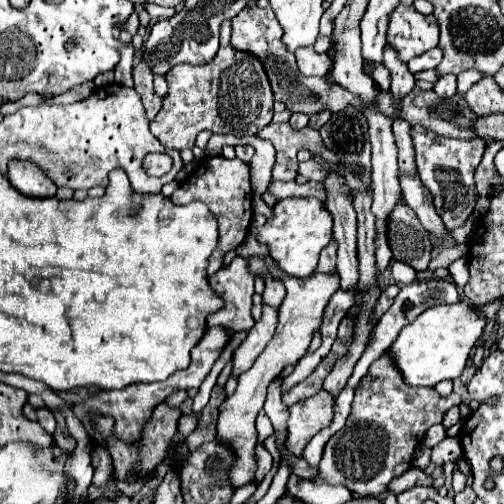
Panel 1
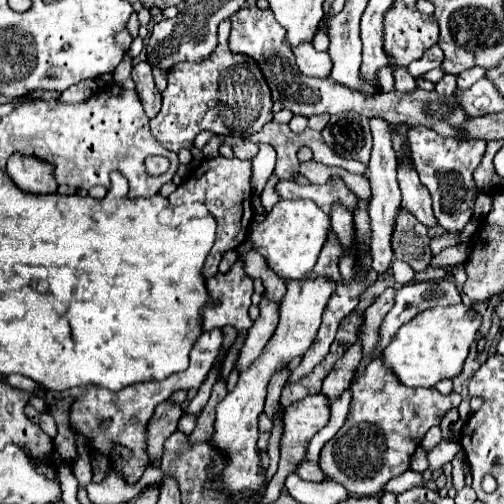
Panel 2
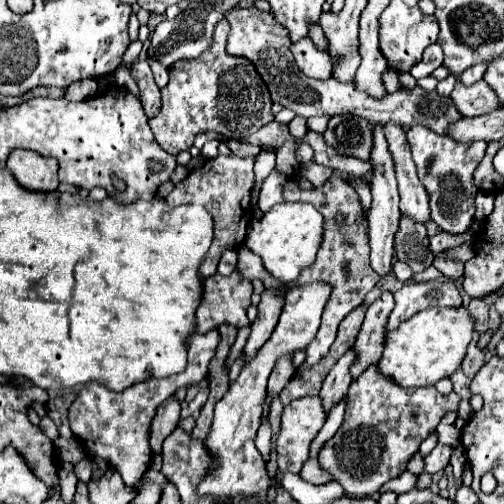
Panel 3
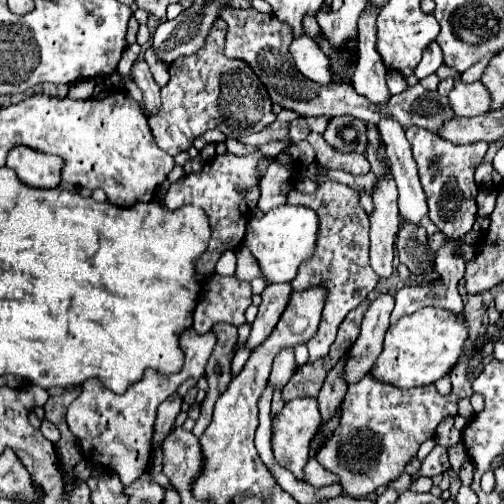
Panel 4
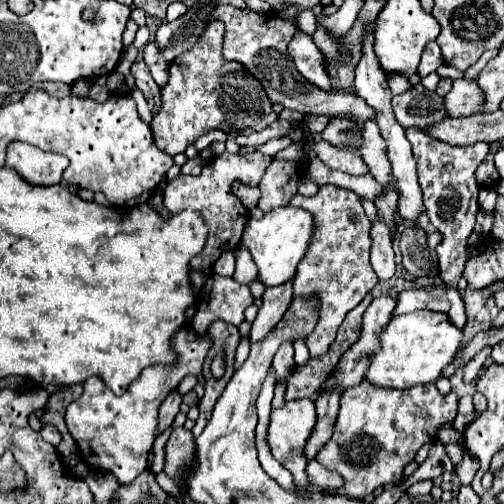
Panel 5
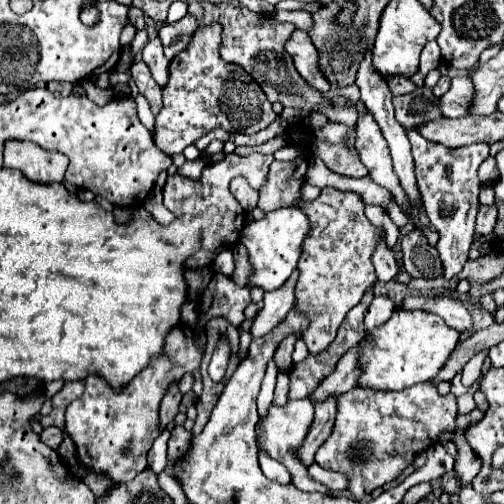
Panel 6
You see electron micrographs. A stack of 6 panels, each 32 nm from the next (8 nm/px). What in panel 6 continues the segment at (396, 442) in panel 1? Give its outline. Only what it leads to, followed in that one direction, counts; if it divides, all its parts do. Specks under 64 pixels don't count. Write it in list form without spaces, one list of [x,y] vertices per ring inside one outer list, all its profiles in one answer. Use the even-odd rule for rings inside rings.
[[[432,382],[408,390],[374,390],[356,386],[338,398],[338,416],[332,436],[316,452],[316,462],[348,478],[346,494],[362,500],[372,490],[396,480],[414,462],[414,456],[438,442],[444,430],[456,428],[456,396],[440,396]]]

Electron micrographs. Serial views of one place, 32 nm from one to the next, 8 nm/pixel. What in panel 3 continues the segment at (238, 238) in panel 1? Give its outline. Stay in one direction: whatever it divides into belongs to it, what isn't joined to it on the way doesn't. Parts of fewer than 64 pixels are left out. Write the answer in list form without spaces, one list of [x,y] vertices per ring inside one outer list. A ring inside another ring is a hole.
[[[218,156],[212,160],[206,160],[202,168],[192,170],[184,182],[176,184],[174,190],[166,196],[166,202],[170,206],[180,204],[202,204],[214,218],[216,232],[214,242],[204,258],[204,266],[200,266],[200,274],[204,278],[214,276],[218,268],[218,260],[224,250],[236,250],[242,246],[246,238],[248,224],[252,220],[252,208],[250,208],[250,190],[254,186],[254,158],[238,158],[238,156]]]

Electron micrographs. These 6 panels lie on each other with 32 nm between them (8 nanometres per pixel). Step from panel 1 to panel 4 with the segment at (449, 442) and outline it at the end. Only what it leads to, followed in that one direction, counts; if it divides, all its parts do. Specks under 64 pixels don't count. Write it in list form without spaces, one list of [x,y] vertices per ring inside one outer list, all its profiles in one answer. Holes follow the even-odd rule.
[[[436,444],[430,454],[424,458],[422,462],[422,468],[420,472],[415,474],[415,480],[418,479],[418,476],[436,476],[436,474],[442,474],[450,469],[449,456],[447,454],[446,446],[440,446]]]

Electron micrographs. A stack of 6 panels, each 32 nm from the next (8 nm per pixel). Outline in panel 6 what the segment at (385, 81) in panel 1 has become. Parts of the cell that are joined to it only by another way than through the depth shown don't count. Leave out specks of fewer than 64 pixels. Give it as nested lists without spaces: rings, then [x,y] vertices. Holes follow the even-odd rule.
[[[391,76],[387,79],[388,86],[393,96],[399,96],[413,92],[416,89],[415,84],[406,76]]]

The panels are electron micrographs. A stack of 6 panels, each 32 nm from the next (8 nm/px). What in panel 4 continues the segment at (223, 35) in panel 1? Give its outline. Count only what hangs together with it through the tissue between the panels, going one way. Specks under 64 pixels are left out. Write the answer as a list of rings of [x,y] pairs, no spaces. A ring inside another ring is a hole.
[[[218,20],[212,36],[208,36],[208,44],[196,56],[170,64],[170,82],[162,88],[162,108],[148,124],[156,144],[172,156],[188,150],[194,138],[208,130],[220,130],[228,138],[242,138],[260,132],[276,120],[272,100],[254,70],[244,60],[224,56],[226,28],[226,22]]]

